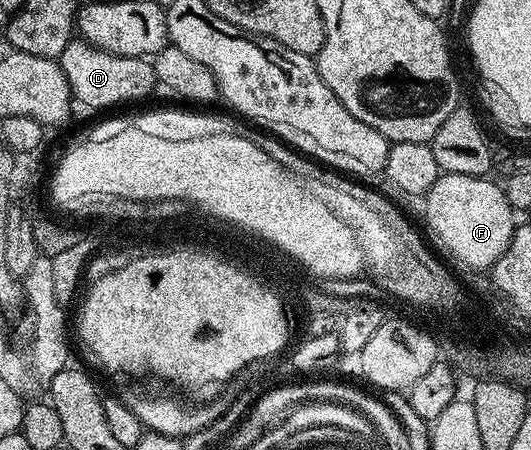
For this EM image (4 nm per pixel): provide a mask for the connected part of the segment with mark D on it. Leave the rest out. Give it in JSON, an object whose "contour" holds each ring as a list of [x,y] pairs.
{"contour":[[[73,39],[57,58],[69,83],[74,100],[95,109],[107,109],[110,105],[123,105],[126,101],[139,101],[151,97],[155,91],[156,77],[152,62],[146,56],[122,57],[101,51],[82,39]]]}

